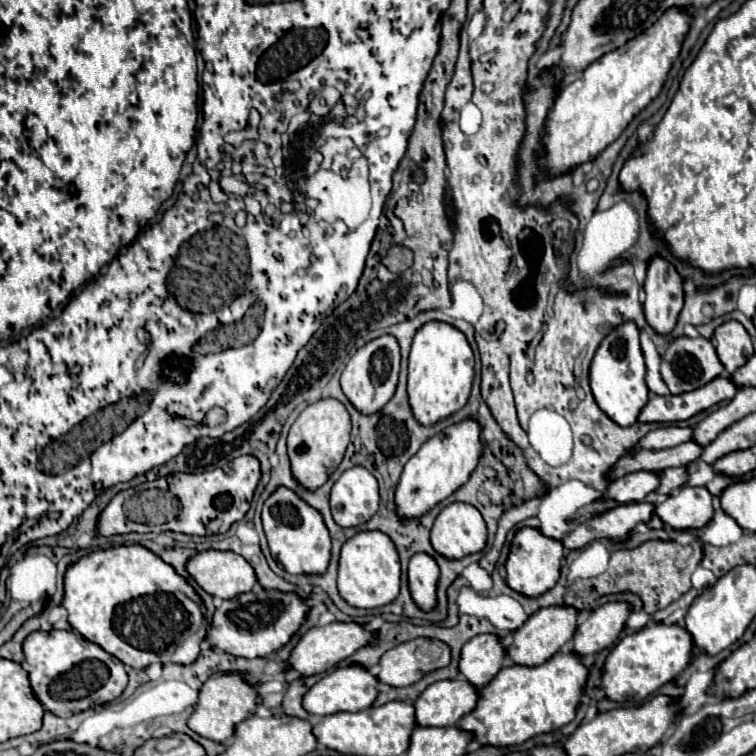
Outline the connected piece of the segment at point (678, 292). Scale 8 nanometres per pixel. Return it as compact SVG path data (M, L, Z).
M661 256L653 258L645 280L645 320L657 334L669 334L683 308L683 280Z

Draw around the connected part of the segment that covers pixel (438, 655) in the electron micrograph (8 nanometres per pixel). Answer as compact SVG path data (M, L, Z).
M415 638L387 650L379 660L377 680L389 686L411 686L425 674L447 666L451 652L447 644L429 638Z

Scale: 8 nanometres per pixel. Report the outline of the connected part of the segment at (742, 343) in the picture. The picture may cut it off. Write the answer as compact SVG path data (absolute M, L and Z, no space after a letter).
M725 322L715 330L713 344L717 350L717 356L725 370L733 374L737 368L745 366L745 362L755 354L753 344L745 328L737 322Z

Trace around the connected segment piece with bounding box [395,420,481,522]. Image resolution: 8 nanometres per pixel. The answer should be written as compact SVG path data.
M463 420L455 426L449 426L445 432L427 440L419 452L405 464L399 484L395 488L395 512L399 520L417 520L427 514L441 500L451 496L465 480L469 480L469 472L477 466L477 456L481 456L479 442L481 426L475 420Z

